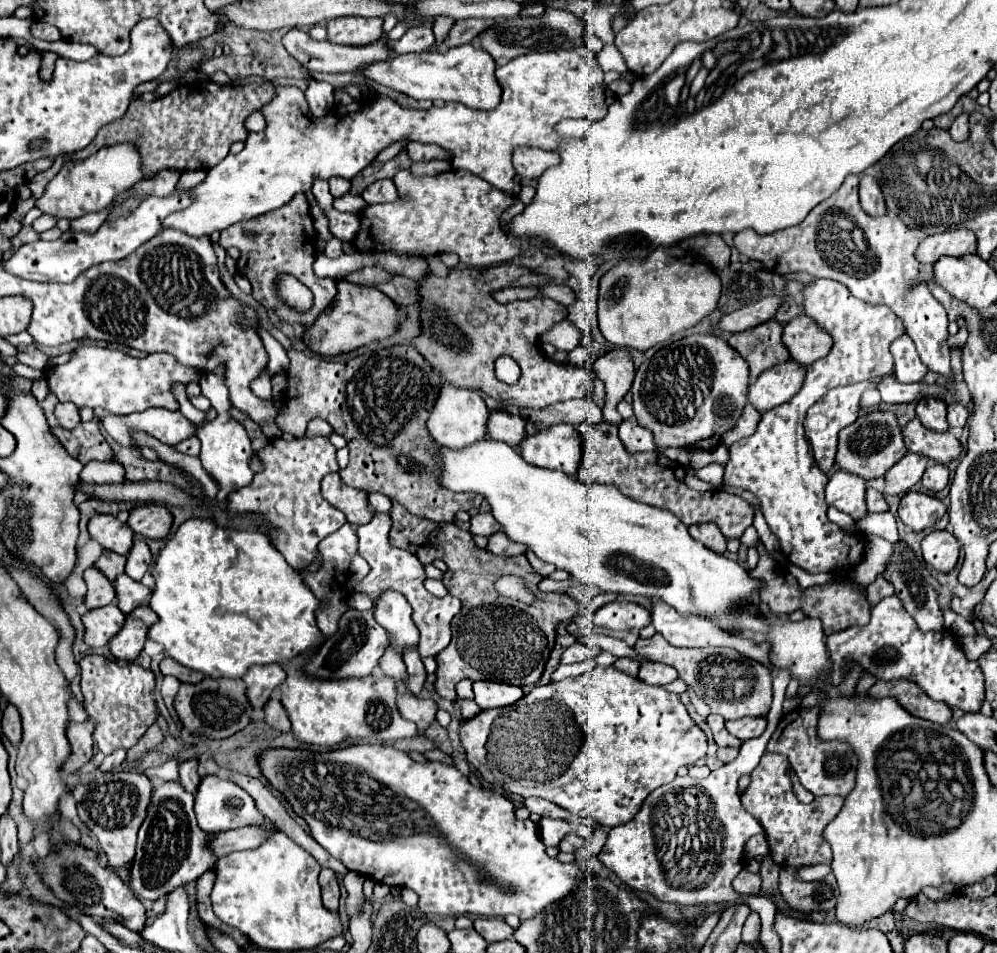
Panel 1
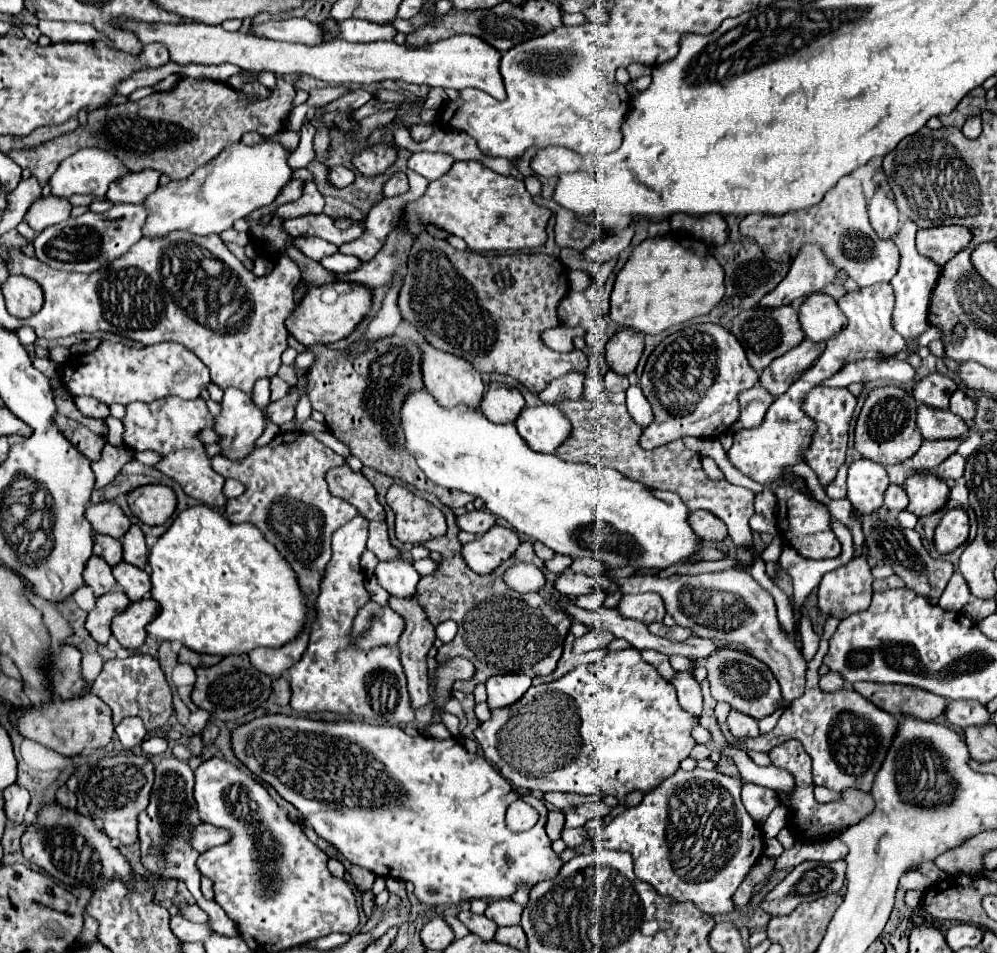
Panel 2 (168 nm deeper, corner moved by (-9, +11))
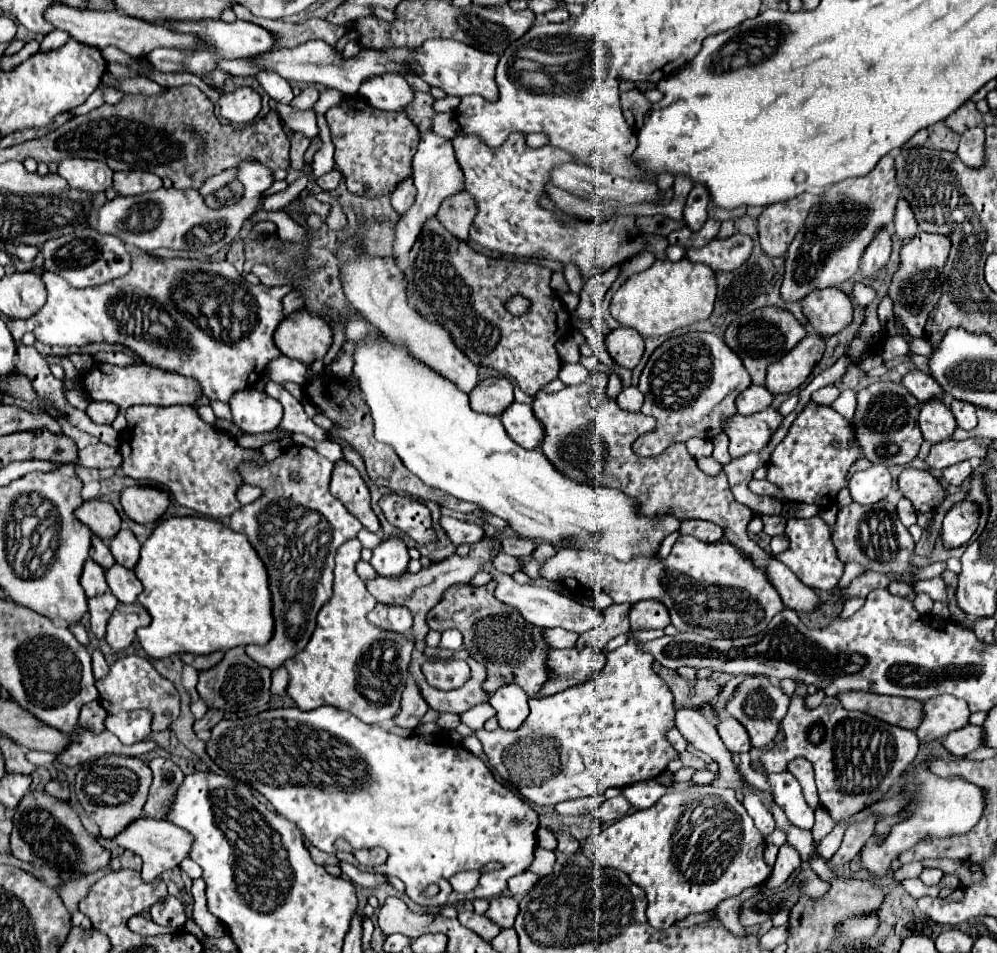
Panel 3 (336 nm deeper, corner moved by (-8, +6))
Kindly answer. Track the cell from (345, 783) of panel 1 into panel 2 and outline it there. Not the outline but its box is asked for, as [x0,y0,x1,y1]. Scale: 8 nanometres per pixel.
[231,714,561,906]

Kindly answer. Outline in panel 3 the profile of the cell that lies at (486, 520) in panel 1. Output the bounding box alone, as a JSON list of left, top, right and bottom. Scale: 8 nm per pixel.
[440,517,484,545]

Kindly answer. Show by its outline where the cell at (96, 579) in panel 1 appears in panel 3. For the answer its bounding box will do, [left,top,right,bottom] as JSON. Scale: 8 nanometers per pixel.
[80,561,108,597]

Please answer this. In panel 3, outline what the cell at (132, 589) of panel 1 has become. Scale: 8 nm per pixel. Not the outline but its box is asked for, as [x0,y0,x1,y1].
[106,565,142,603]

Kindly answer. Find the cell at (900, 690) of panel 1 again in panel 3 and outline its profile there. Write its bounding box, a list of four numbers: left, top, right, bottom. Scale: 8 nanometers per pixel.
[838,691,924,729]

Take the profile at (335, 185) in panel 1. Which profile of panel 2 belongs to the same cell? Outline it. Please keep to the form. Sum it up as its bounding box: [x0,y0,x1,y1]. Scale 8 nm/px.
[327,166,353,188]

